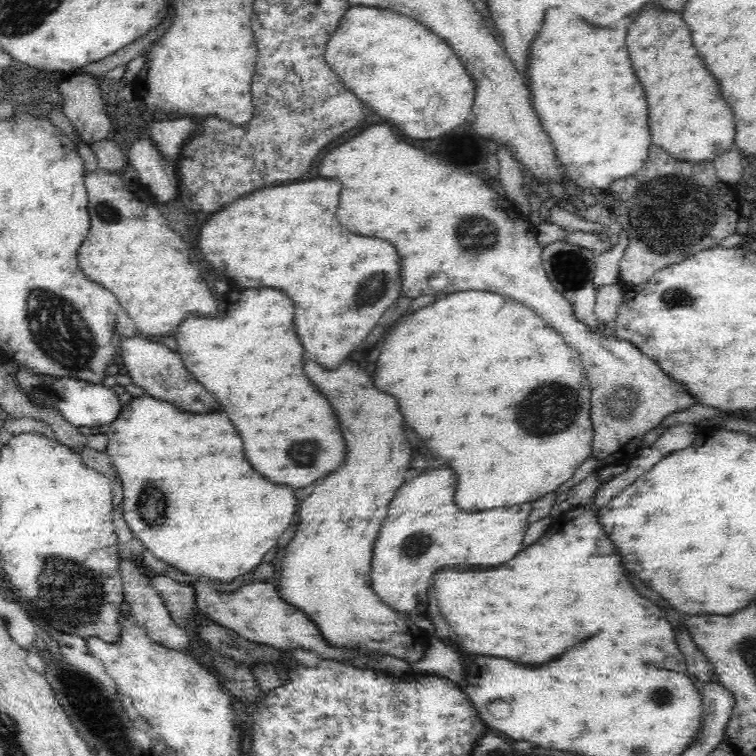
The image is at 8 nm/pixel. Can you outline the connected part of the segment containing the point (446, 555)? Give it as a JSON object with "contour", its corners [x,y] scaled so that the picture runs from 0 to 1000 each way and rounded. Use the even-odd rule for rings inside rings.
{"contour":[[[595,619],[561,624],[529,646],[516,667],[516,677],[505,693],[495,722],[492,775],[500,788],[526,810],[558,812],[563,807],[566,765],[585,749],[598,746],[664,746],[688,730],[688,714],[698,696],[701,667],[675,672],[653,672],[640,677],[614,677],[595,659],[601,640],[585,630],[601,630]],[[585,635],[585,638],[574,638]],[[537,721],[548,730],[537,730]]]}

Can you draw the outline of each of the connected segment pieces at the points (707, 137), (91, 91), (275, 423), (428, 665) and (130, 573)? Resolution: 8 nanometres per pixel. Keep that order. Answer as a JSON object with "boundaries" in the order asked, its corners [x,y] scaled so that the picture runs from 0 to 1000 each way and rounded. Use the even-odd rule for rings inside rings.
{"boundaries":[[[[865,5],[849,11],[831,37],[828,58],[841,101],[854,119],[865,190],[884,196],[889,210],[913,216],[942,213],[971,193],[968,146],[955,132],[950,108],[929,85],[899,16],[876,16]]],[[[95,98],[74,111],[74,118],[82,127],[86,151],[103,173],[106,185],[118,193],[127,187],[140,185],[148,161],[143,149],[136,146],[135,134],[139,127],[132,108],[114,98]]],[[[362,381],[323,384],[320,392],[288,421],[249,418],[238,429],[231,448],[246,487],[291,529],[317,571],[328,611],[357,638],[402,646],[415,635],[434,630],[447,614],[452,614],[452,603],[458,603],[458,582],[452,582],[452,571],[447,571],[447,556],[442,556],[442,545],[437,545],[437,532],[415,513],[415,508],[410,508],[410,503],[405,503],[402,460],[394,444],[389,444],[389,399],[384,399],[376,386]],[[402,587],[413,587],[413,598],[407,595],[405,601]]],[[[571,844],[569,847],[569,857],[563,860],[563,870],[556,876],[542,877],[542,886],[548,889],[558,889],[563,894],[579,894],[595,898],[602,902],[611,913],[616,913],[619,902],[616,902],[616,889],[614,881],[606,870],[606,865],[601,865],[593,854],[587,854],[582,847]]],[[[157,741],[157,749],[161,754],[163,763],[163,791],[169,794],[172,802],[171,810],[175,811],[181,827],[193,837],[201,848],[208,848],[209,852],[217,853],[220,858],[230,861],[249,862],[254,857],[255,845],[242,831],[238,831],[230,819],[225,815],[217,792],[212,790],[209,780],[200,775],[196,762],[190,754],[175,741]]]]}

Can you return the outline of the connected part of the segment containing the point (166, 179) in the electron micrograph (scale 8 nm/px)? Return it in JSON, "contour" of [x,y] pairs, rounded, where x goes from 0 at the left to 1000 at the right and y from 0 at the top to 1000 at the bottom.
{"contour":[[[185,180],[168,201],[167,217],[177,221],[187,241],[212,267],[222,267],[234,259],[233,216],[225,218],[198,188],[198,180]]]}

